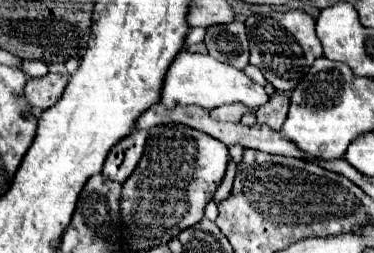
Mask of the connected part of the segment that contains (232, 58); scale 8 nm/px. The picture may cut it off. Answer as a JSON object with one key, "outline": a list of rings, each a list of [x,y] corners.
{"outline":[[[235,20],[231,24],[217,24],[207,28],[205,44],[209,54],[235,68],[245,68],[249,64],[249,42],[245,24]]]}

